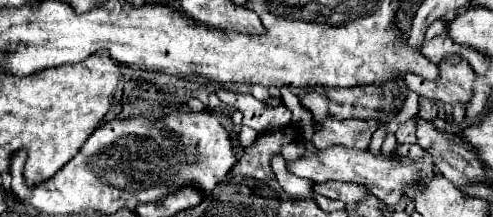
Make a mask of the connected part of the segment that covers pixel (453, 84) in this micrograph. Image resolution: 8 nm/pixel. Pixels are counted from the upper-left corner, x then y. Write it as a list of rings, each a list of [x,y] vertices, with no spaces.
[[[448,55],[438,63],[438,69],[440,75],[436,81],[428,81],[418,75],[406,75],[404,83],[410,91],[416,91],[418,95],[428,99],[438,99],[450,105],[458,101],[470,103],[476,73],[468,65],[468,61],[458,55]]]

